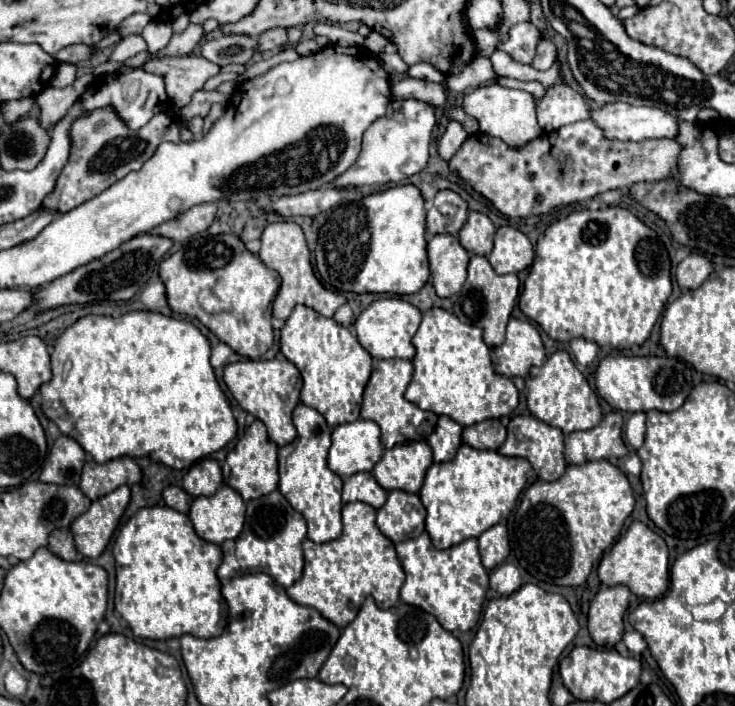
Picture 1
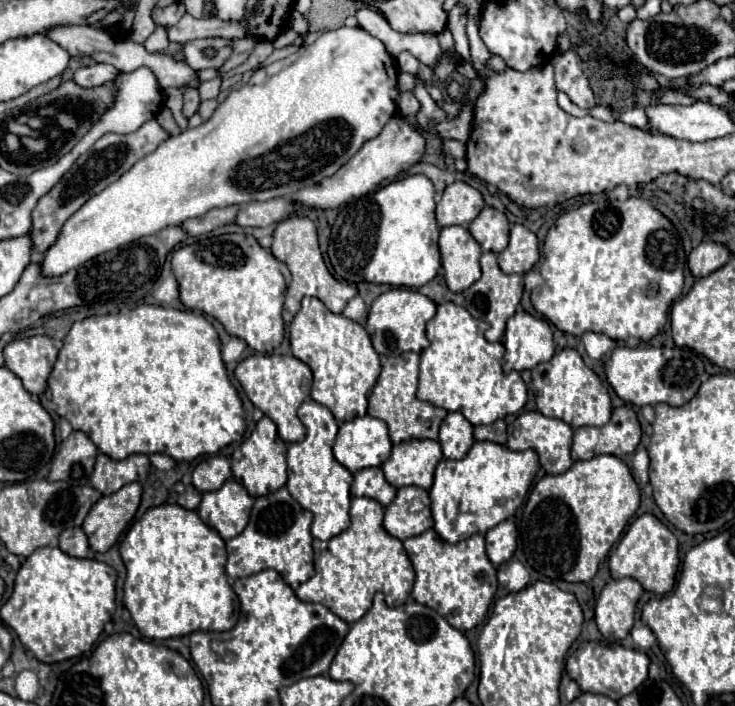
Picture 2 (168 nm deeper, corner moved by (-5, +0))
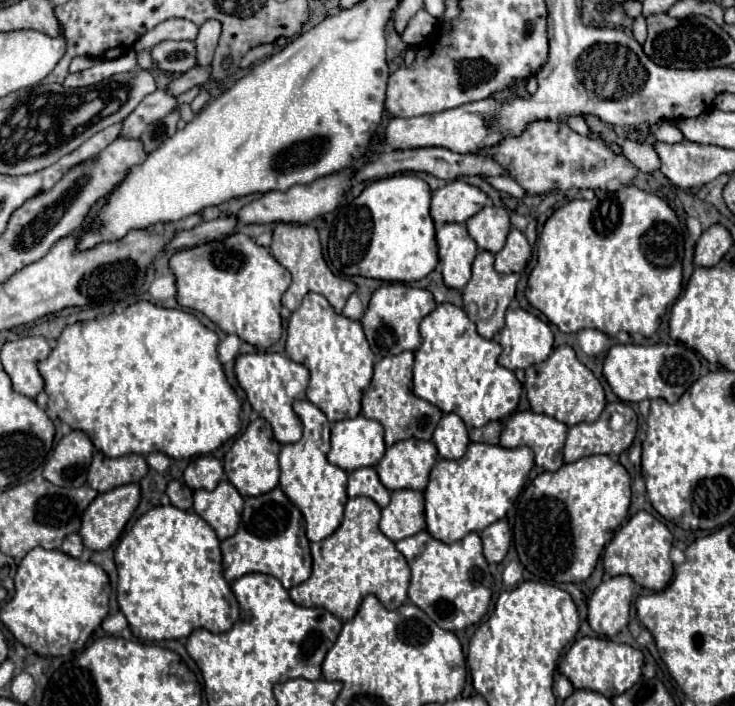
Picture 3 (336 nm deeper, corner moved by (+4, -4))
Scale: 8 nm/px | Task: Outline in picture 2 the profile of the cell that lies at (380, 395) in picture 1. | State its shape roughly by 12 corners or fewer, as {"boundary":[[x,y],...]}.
{"boundary":[[420,354],[384,362],[368,414],[394,444],[438,440],[448,414],[416,398]]}

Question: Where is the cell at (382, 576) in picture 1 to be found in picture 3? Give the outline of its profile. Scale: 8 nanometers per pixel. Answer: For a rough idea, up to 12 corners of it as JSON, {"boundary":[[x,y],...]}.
{"boundary":[[349,498],[341,526],[311,544],[299,606],[351,620],[375,594],[407,600],[409,566],[379,530],[381,508]]}

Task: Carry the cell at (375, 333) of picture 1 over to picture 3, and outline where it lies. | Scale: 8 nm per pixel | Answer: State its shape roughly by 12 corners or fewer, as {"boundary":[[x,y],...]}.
{"boundary":[[383,284],[361,318],[371,350],[417,350],[437,304],[409,284]]}

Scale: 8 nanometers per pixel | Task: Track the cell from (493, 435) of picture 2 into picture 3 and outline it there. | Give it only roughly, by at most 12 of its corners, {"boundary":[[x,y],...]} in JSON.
{"boundary":[[501,422],[469,430],[469,440],[499,444]]}

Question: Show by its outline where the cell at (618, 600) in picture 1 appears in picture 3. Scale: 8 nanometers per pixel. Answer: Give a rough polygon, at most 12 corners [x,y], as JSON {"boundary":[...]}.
{"boundary":[[631,576],[607,578],[589,600],[589,626],[613,638],[629,622]]}

